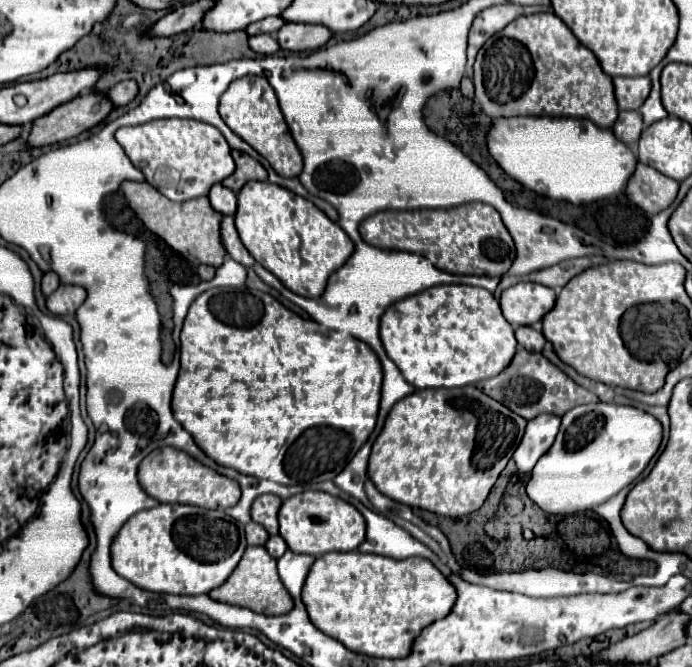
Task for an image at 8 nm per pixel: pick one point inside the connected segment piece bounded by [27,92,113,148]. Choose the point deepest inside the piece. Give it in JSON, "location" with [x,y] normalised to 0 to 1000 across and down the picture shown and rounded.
{"location":[101,178]}

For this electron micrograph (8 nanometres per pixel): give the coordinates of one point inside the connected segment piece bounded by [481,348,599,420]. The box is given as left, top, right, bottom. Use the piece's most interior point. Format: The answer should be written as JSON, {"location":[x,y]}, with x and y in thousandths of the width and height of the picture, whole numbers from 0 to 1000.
{"location":[766,579]}

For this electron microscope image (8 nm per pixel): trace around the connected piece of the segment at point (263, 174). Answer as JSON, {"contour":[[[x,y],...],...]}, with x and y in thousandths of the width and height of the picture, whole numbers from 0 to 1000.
{"contour":[[[337,225],[334,231],[337,231],[337,240],[342,246],[342,252],[334,264],[328,264],[322,270],[322,276],[331,285],[337,285],[342,291],[351,282],[351,276],[360,273],[360,270],[386,270],[386,255],[368,237],[363,237],[354,228],[345,228],[345,225]]]}

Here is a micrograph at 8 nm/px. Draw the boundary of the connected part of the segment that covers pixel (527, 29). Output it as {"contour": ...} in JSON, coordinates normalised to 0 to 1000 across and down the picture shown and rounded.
{"contour":[[[793,18],[753,24],[733,36],[724,48],[712,51],[689,78],[684,126],[686,147],[692,150],[698,168],[715,180],[738,174],[822,174],[857,180],[866,192],[883,192],[895,171],[883,114],[868,105],[857,78],[828,54],[814,30]]]}

